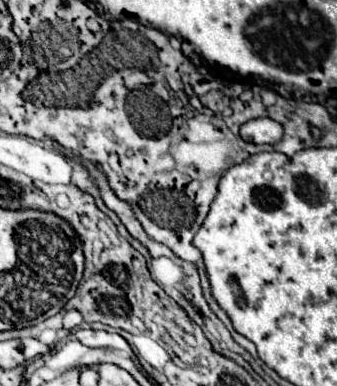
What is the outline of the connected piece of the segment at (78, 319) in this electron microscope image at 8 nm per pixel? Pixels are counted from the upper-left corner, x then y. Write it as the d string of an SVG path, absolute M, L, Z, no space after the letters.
M71 309L71 311L67 311L67 313L65 313L65 319L63 319L63 327L65 327L67 331L71 331L71 329L79 327L81 323L83 323L83 317L81 317L81 313L77 313L75 309Z

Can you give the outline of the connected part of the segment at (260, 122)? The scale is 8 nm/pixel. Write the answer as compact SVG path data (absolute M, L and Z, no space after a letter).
M263 117L263 119L253 119L241 125L241 137L255 145L263 145L263 143L275 145L283 139L283 129L281 129L281 123L269 117Z

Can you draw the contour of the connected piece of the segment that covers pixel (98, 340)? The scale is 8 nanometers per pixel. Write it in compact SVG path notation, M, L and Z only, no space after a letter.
M79 329L75 333L69 333L69 339L79 339L85 345L91 347L113 347L119 351L125 351L127 355L135 355L131 345L119 335L119 333L107 333L107 331L93 331L93 329Z

